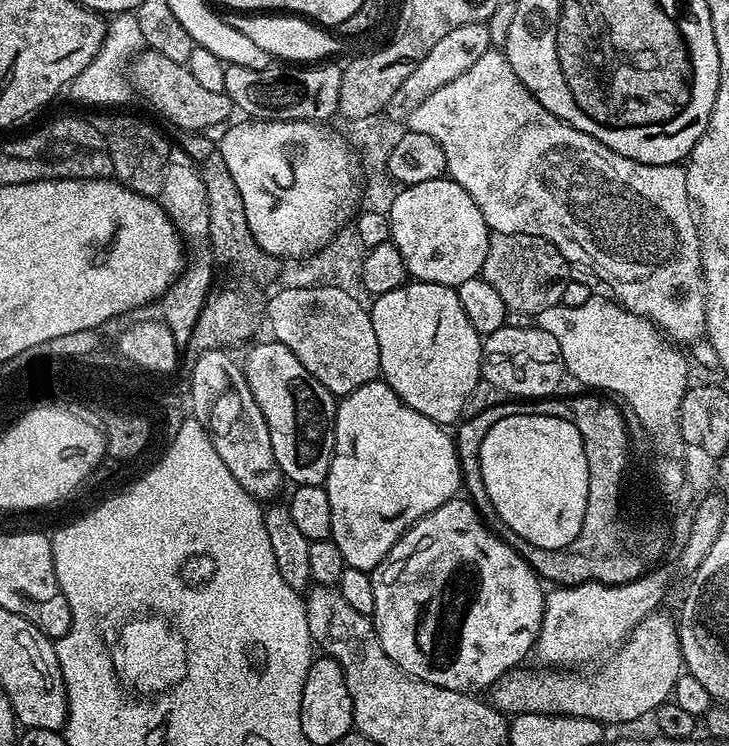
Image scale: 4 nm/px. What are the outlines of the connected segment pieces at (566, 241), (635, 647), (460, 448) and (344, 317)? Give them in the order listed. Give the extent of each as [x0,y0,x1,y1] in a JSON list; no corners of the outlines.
[[406,50,706,340],[491,615,685,726],[454,402,644,586],[265,287,381,398]]

